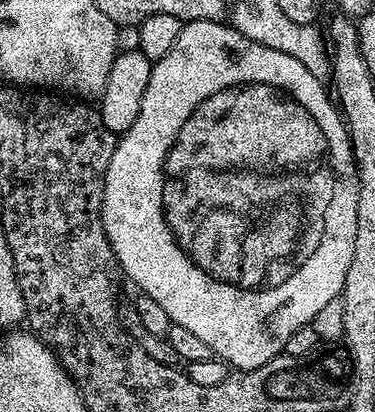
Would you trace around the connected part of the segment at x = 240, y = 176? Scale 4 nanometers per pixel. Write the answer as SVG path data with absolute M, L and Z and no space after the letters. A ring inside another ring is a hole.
M186 21L179 31L179 39L175 39L175 47L163 55L163 59L153 62L151 79L147 83L147 92L143 95L143 107L139 107L139 116L135 123L126 133L120 134L117 138L117 146L111 155L111 163L107 165L105 176L105 190L103 191L103 203L101 204L101 218L103 227L107 231L107 239L111 243L113 253L117 257L117 263L122 274L125 273L141 288L140 292L146 297L155 299L163 311L167 311L170 322L179 327L187 327L187 331L194 333L198 339L203 339L207 347L226 365L237 371L263 367L271 359L282 356L285 352L285 344L291 335L294 335L300 328L312 326L316 313L331 299L341 296L341 288L345 286L347 279L347 267L351 267L351 255L355 252L355 211L359 207L359 179L357 178L357 161L353 158L353 144L349 142L349 131L345 128L345 118L341 116L334 98L325 91L322 78L316 77L299 61L281 49L267 47L256 39L247 39L245 33L234 29L232 24L219 21Z

